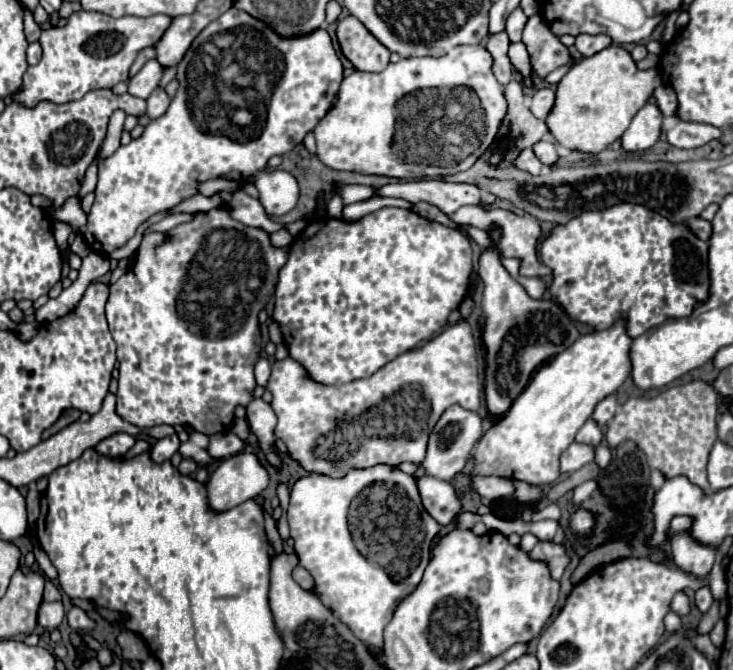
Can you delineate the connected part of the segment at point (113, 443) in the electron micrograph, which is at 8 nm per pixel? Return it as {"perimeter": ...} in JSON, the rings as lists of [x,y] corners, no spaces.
{"perimeter":[[[114,433],[114,435],[106,437],[104,441],[100,441],[94,449],[106,457],[122,457],[134,445],[134,441],[136,439],[128,433]]]}

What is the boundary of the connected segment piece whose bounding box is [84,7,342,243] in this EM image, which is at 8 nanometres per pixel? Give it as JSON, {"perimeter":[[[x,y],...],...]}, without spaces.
{"perimeter":[[[230,7],[194,39],[178,65],[176,79],[180,87],[168,111],[160,119],[150,121],[142,137],[122,145],[112,157],[98,161],[96,199],[88,213],[84,235],[124,235],[126,243],[154,213],[192,197],[198,183],[216,177],[248,177],[264,169],[272,155],[292,151],[332,107],[342,83],[342,63],[324,29],[296,39],[282,39],[262,21]]]}

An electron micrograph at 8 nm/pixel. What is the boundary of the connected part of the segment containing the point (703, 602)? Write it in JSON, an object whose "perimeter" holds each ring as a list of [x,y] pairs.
{"perimeter":[[[708,587],[698,589],[694,599],[696,599],[696,607],[700,609],[700,613],[706,613],[706,611],[710,609],[710,605],[714,603],[714,597],[712,597],[712,593],[710,593],[710,589],[708,589]]]}

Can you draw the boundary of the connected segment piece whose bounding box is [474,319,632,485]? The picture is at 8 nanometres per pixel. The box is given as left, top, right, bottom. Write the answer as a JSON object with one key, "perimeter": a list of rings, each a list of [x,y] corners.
{"perimeter":[[[618,319],[604,331],[578,337],[572,347],[544,363],[508,413],[476,443],[474,475],[498,475],[536,485],[554,483],[560,477],[560,455],[574,441],[578,429],[590,419],[598,401],[614,393],[630,375],[630,345],[626,323]]]}

